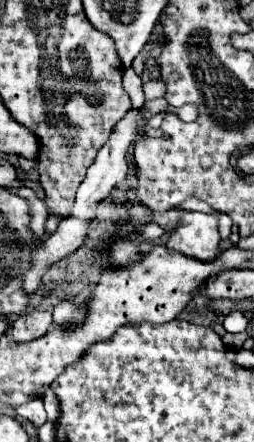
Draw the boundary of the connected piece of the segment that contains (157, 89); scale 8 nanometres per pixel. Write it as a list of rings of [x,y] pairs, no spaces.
[[[149,81],[143,85],[143,91],[145,91],[145,99],[163,97],[163,81]]]

